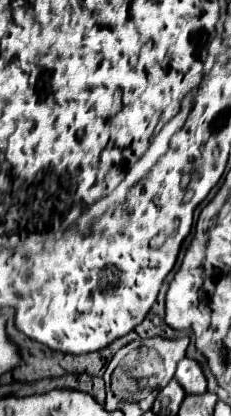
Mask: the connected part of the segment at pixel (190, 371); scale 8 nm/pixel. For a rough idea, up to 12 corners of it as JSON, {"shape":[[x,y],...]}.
{"shape":[[185,358],[175,372],[187,394],[207,392],[199,362]]}

